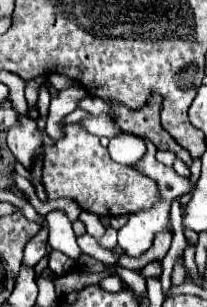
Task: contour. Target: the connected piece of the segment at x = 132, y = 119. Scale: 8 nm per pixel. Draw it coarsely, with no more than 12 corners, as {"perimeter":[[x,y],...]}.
{"perimeter":[[159,94],[139,110],[115,102],[113,120],[123,132],[147,138],[157,150],[171,150],[187,166],[191,154],[163,130]]}

